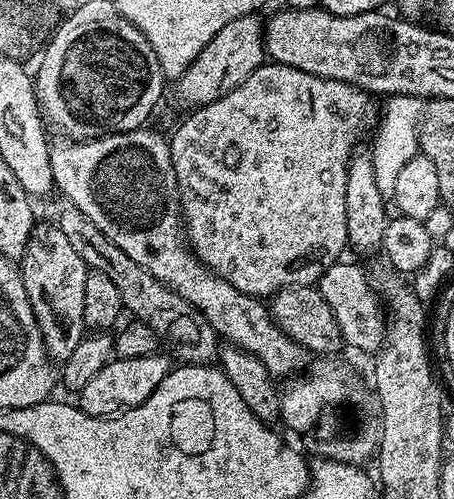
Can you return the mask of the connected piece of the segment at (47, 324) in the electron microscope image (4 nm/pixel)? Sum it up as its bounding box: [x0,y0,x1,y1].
[21,224,89,363]

